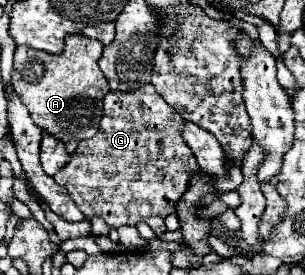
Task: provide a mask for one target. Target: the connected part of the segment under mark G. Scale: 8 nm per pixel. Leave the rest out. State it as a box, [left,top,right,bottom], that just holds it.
[55,84,199,236]

